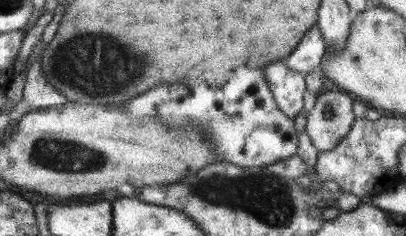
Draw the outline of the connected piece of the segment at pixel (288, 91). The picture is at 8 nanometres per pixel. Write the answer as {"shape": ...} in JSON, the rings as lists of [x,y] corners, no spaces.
{"shape":[[[282,61],[264,67],[264,73],[275,105],[294,120],[296,113],[302,109],[306,79],[302,79],[299,72],[287,69]]]}

